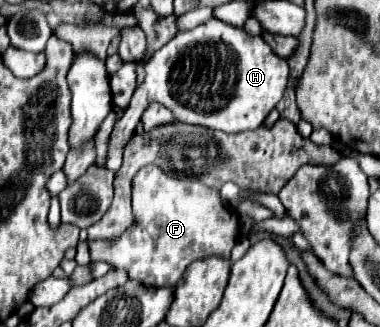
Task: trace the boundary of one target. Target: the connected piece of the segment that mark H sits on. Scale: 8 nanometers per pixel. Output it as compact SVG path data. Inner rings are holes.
M210 18L188 32L178 32L150 58L144 70L144 82L136 88L124 116L110 136L106 168L112 172L120 170L122 146L130 140L150 102L166 106L180 122L236 134L258 128L268 112L282 100L288 84L286 58L274 54L262 36L250 36L242 28L216 18Z

